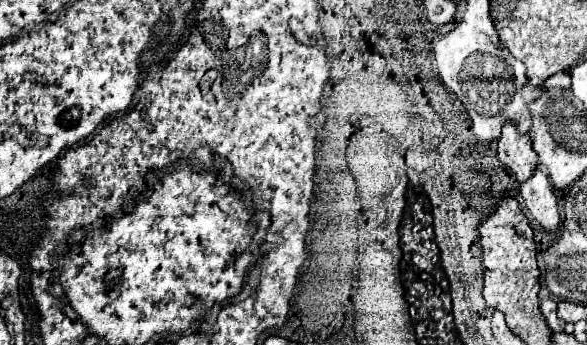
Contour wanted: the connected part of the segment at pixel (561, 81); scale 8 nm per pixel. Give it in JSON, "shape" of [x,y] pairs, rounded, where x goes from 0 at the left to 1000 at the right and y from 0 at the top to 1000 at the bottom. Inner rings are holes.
{"shape":[[[947,212],[937,229],[930,229],[927,246],[934,246],[934,252],[961,252],[964,258],[964,252],[971,252],[971,217],[968,212]]]}

